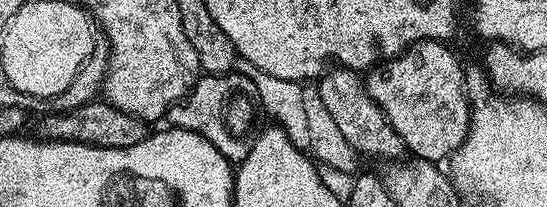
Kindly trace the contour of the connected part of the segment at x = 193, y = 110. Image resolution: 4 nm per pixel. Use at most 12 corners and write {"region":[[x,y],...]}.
{"region":[[201,75],[167,123],[230,162],[250,154],[262,119],[255,82]]}

